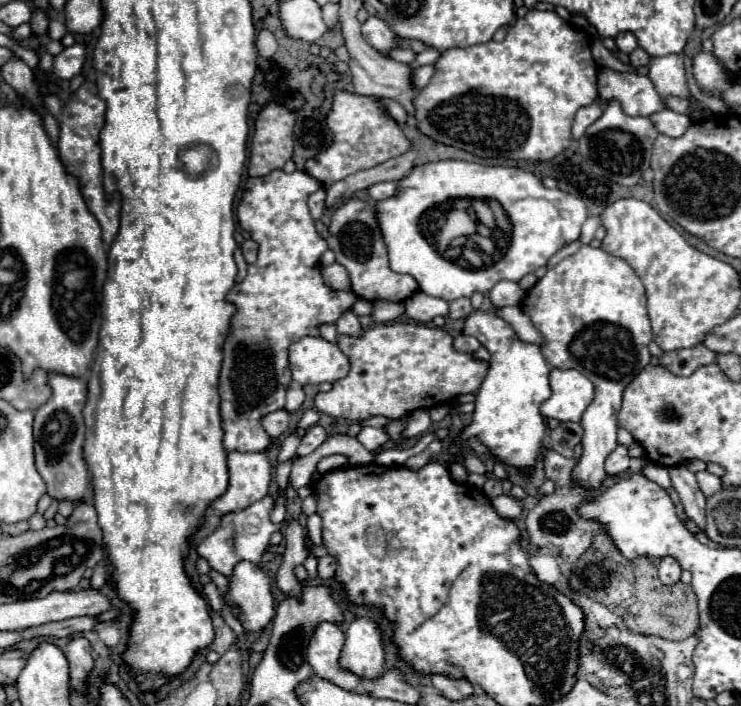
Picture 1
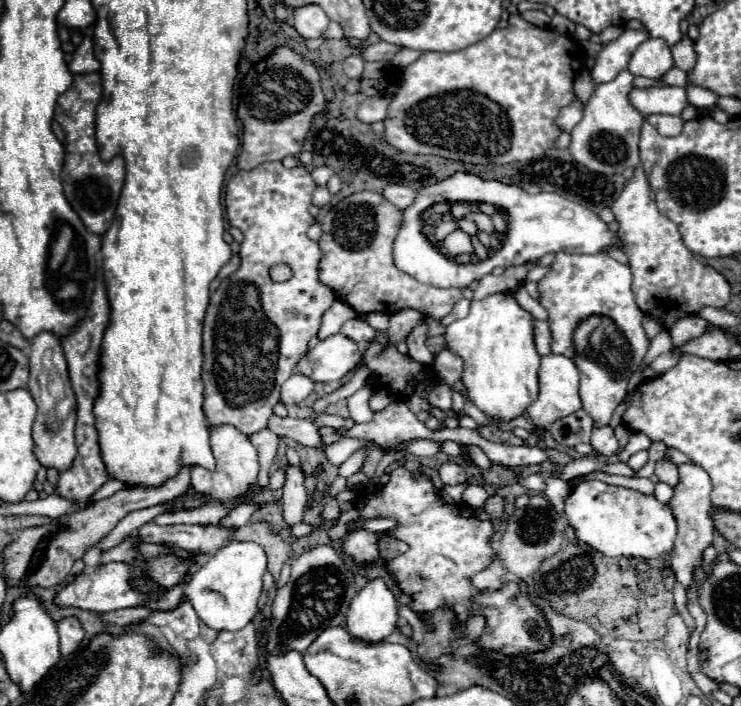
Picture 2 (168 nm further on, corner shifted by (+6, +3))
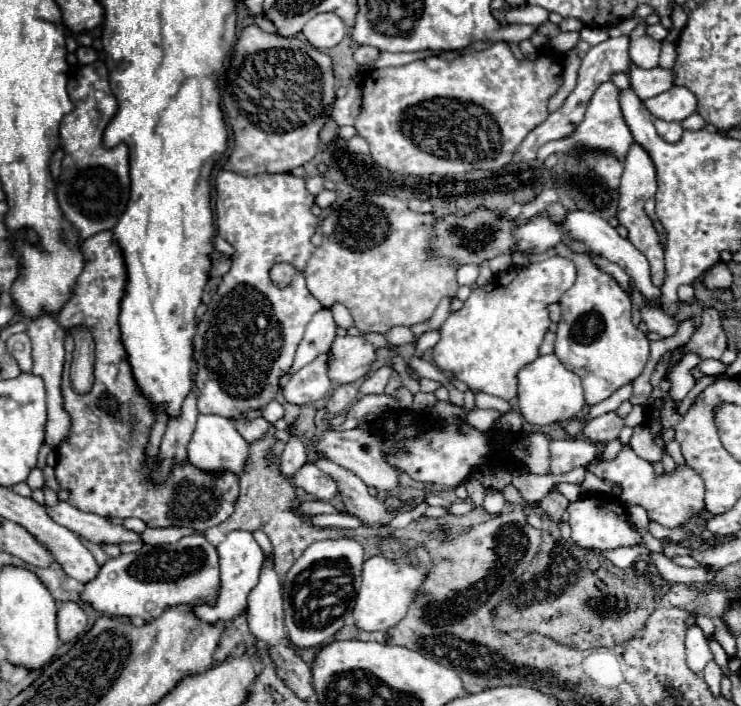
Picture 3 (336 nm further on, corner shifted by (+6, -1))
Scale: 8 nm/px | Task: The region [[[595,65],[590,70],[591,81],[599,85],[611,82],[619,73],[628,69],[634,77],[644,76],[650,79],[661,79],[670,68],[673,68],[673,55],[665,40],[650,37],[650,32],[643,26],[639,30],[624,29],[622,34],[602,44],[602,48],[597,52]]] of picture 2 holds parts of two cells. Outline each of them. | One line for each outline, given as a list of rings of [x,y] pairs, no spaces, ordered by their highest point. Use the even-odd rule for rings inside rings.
[[[643,26],[639,30],[624,29],[618,38],[602,44],[594,58],[595,65],[590,70],[591,81],[599,85],[615,79],[619,73],[628,69],[630,57],[649,37],[649,30]]]
[[[649,37],[630,57],[628,70],[634,77],[644,76],[659,80],[673,68],[673,61],[671,49],[665,40]]]

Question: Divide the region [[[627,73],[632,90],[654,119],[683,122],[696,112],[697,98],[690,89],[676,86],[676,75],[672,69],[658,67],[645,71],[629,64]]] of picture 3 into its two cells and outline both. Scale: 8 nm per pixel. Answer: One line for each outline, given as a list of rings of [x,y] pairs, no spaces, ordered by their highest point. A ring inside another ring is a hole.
[[[629,64],[627,73],[631,80],[632,90],[642,101],[668,92],[676,81],[676,75],[672,69],[660,67],[645,71]]]
[[[674,84],[668,92],[643,100],[643,105],[654,119],[683,122],[696,112],[697,98],[690,89]]]

